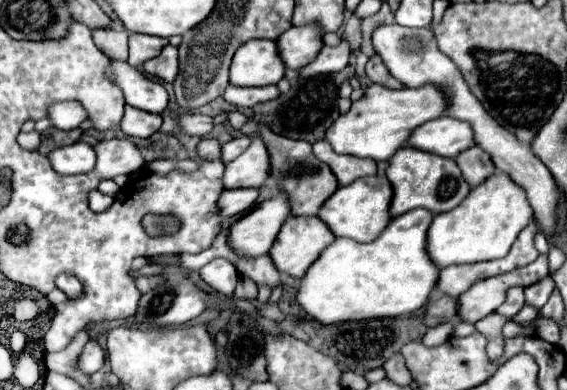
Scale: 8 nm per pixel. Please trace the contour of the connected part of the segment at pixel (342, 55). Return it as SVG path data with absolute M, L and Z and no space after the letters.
M341 38L341 42L337 46L323 46L321 52L317 54L317 58L301 70L301 76L339 72L341 68L347 66L349 52L351 52L351 44L345 38Z

